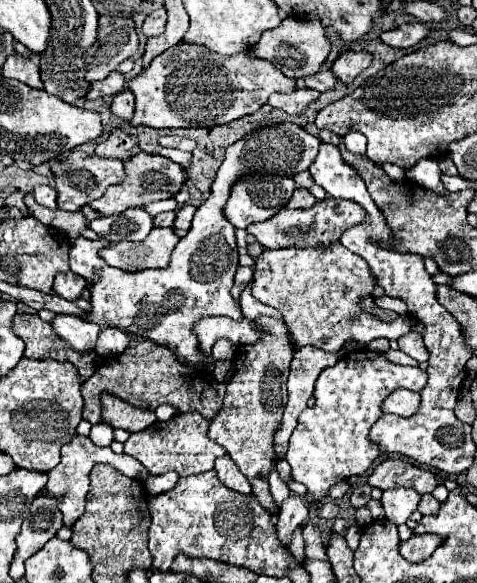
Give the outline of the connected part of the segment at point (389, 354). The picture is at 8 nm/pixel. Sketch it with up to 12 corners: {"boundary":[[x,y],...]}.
{"boundary":[[388,349],[384,355],[390,363],[426,369],[428,363],[406,357],[402,351]]}

